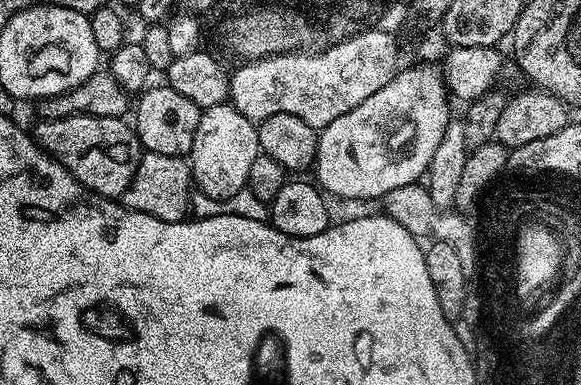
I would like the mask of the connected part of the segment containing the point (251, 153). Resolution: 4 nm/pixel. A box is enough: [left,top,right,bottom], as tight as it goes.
[188,103,261,200]

